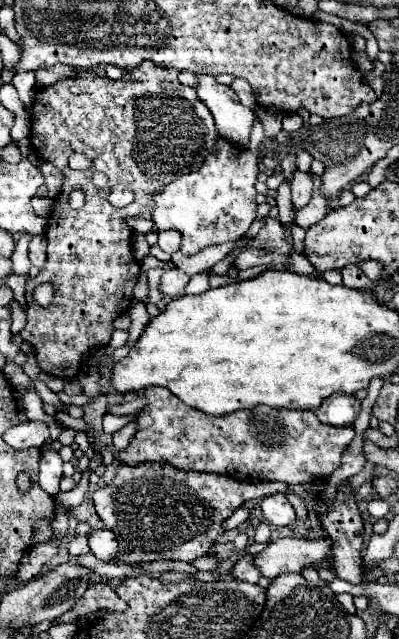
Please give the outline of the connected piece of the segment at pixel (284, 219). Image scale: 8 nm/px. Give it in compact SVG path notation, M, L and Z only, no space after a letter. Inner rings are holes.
M284 180L284 184L280 184L280 188L276 190L276 208L278 208L278 220L284 226L292 224L292 200L290 200L290 182Z

